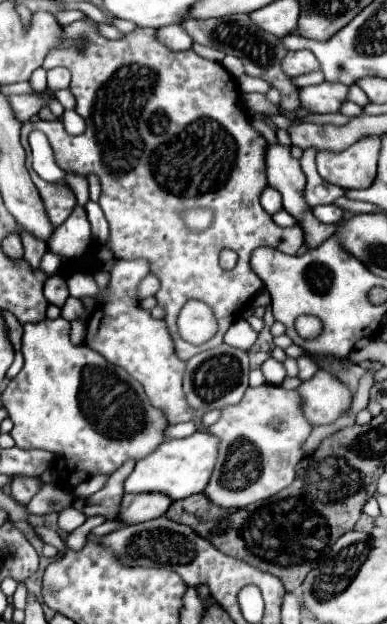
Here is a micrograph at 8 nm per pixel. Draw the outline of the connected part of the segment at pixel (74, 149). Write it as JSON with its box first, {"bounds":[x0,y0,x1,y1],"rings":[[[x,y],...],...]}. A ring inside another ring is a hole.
{"bounds":[21,16,303,360],"rings":[[[83,16],[81,20],[69,24],[69,26],[65,28],[65,34],[71,36],[71,38],[75,38],[75,36],[85,36],[85,38],[87,38],[87,48],[85,48],[83,52],[75,52],[75,50],[53,50],[53,52],[45,58],[43,68],[47,70],[47,68],[55,68],[55,66],[65,66],[65,68],[71,70],[71,74],[73,74],[71,92],[73,92],[73,96],[75,96],[75,100],[77,100],[75,110],[77,110],[77,114],[85,120],[87,130],[85,130],[81,136],[71,136],[71,134],[65,132],[61,120],[51,120],[51,122],[47,122],[47,120],[35,120],[35,122],[25,122],[25,124],[21,126],[21,144],[23,144],[23,148],[27,148],[27,146],[29,146],[29,142],[27,142],[29,132],[31,132],[31,130],[41,130],[41,132],[47,134],[49,142],[51,142],[51,146],[53,146],[53,152],[55,152],[55,160],[57,160],[57,164],[59,164],[65,172],[73,172],[73,174],[79,174],[79,176],[95,174],[95,176],[99,178],[99,182],[101,182],[101,208],[103,208],[103,212],[105,212],[105,218],[107,218],[109,230],[111,230],[111,236],[109,236],[109,242],[107,242],[107,244],[109,244],[109,248],[115,252],[115,258],[121,258],[121,260],[145,258],[145,260],[153,266],[153,274],[159,278],[160,282],[160,289],[155,295],[157,304],[163,306],[165,312],[167,312],[165,322],[167,322],[167,328],[169,328],[169,332],[171,332],[171,336],[173,336],[173,340],[175,340],[177,356],[179,356],[181,360],[189,360],[189,358],[195,356],[197,352],[203,352],[203,350],[209,350],[209,348],[219,346],[219,344],[223,342],[225,332],[227,332],[229,326],[239,318],[239,314],[241,314],[241,310],[247,306],[247,302],[251,302],[253,296],[263,288],[261,278],[253,272],[253,268],[251,268],[251,264],[249,264],[251,252],[253,252],[255,248],[261,248],[261,246],[267,244],[267,246],[271,246],[271,248],[277,248],[279,252],[285,252],[285,254],[291,254],[291,256],[293,256],[293,254],[297,254],[297,250],[303,246],[303,232],[301,232],[299,226],[293,226],[293,228],[281,228],[281,226],[277,226],[277,224],[271,220],[271,216],[269,216],[269,214],[261,208],[261,204],[259,204],[259,196],[261,196],[263,188],[267,186],[267,180],[265,180],[265,144],[267,144],[267,142],[265,142],[265,138],[251,126],[249,116],[247,116],[245,110],[241,108],[241,92],[239,92],[239,86],[237,86],[237,82],[231,78],[231,74],[229,74],[219,62],[205,60],[205,58],[197,56],[191,48],[185,50],[185,52],[173,52],[171,48],[167,48],[165,44],[161,44],[161,40],[157,38],[157,30],[155,30],[155,28],[135,28],[133,32],[121,36],[119,40],[107,40],[105,36],[99,34],[97,24],[95,24],[89,16]],[[195,206],[209,206],[209,208],[215,210],[213,226],[211,226],[209,230],[205,230],[205,232],[191,232],[191,230],[187,230],[185,222],[183,222],[181,216],[179,216],[179,212],[183,212],[185,208],[195,208]],[[225,248],[237,252],[237,256],[239,256],[239,260],[237,260],[237,264],[235,264],[233,270],[223,270],[223,268],[219,266],[219,254],[221,254],[221,250],[225,250]],[[191,298],[209,304],[209,306],[213,308],[215,318],[217,318],[217,324],[219,324],[219,332],[215,334],[215,338],[209,340],[209,342],[205,342],[203,346],[193,346],[193,344],[185,342],[185,340],[179,336],[179,332],[177,332],[177,316],[179,316],[179,310],[181,310],[183,304],[185,304],[187,300],[191,300]]]}

